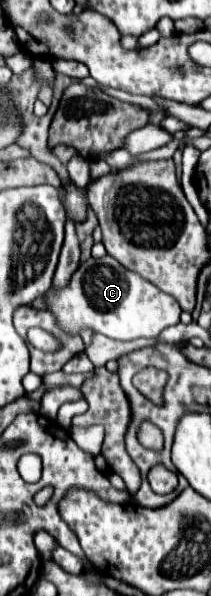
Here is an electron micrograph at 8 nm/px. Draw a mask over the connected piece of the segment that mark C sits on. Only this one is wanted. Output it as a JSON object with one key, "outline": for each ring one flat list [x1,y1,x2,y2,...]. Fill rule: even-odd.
{"outline":[[112,256,102,260,90,258,82,264,70,284,60,292,48,292,48,310,56,316,58,326,70,334,90,328,114,340,156,338,164,328,180,322,180,304,136,272,124,268]]}

